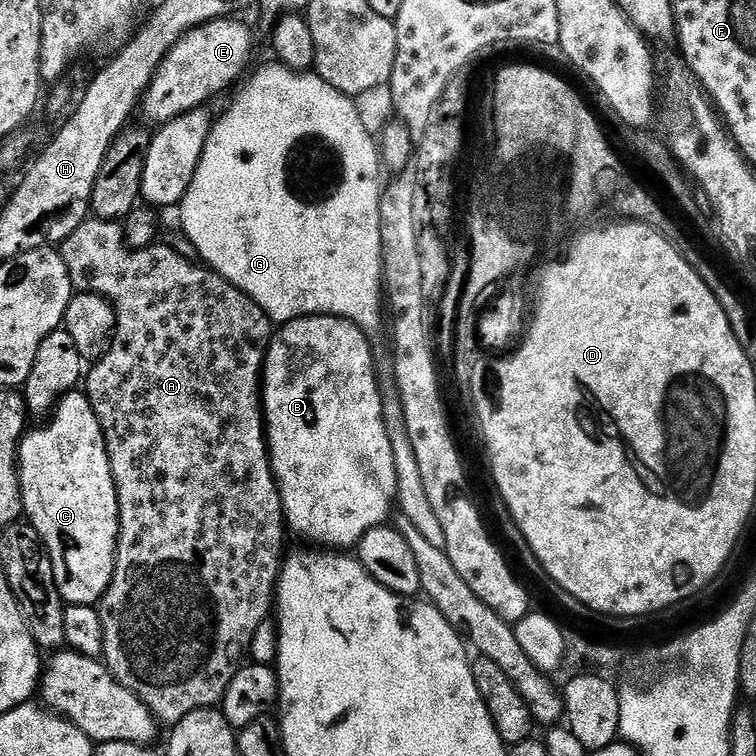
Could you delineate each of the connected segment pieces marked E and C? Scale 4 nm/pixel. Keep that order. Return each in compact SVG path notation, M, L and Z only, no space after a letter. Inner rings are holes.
M232 16L212 20L200 28L192 29L182 41L176 43L157 73L158 77L164 79L164 84L154 80L149 85L140 104L141 113L144 112L154 124L168 123L205 105L210 94L218 94L230 87L245 70L254 48L251 28L235 20ZM166 69L172 71L172 76L167 76Z
M73 390L60 400L54 409L54 415L51 417L51 419L53 418L52 424L46 425L45 428L36 428L33 432L32 429L25 431L18 453L18 471L20 473L20 493L24 496L23 515L32 523L34 530L38 530L38 534L43 540L58 542L58 562L66 556L66 562L68 562L66 578L70 582L76 582L76 604L96 606L99 605L105 590L110 586L112 575L116 569L116 542L120 538L120 494L116 490L116 483L112 477L106 433L102 430L100 420L96 417L96 411L92 408L91 399L84 394L79 396L78 393L79 391Z

